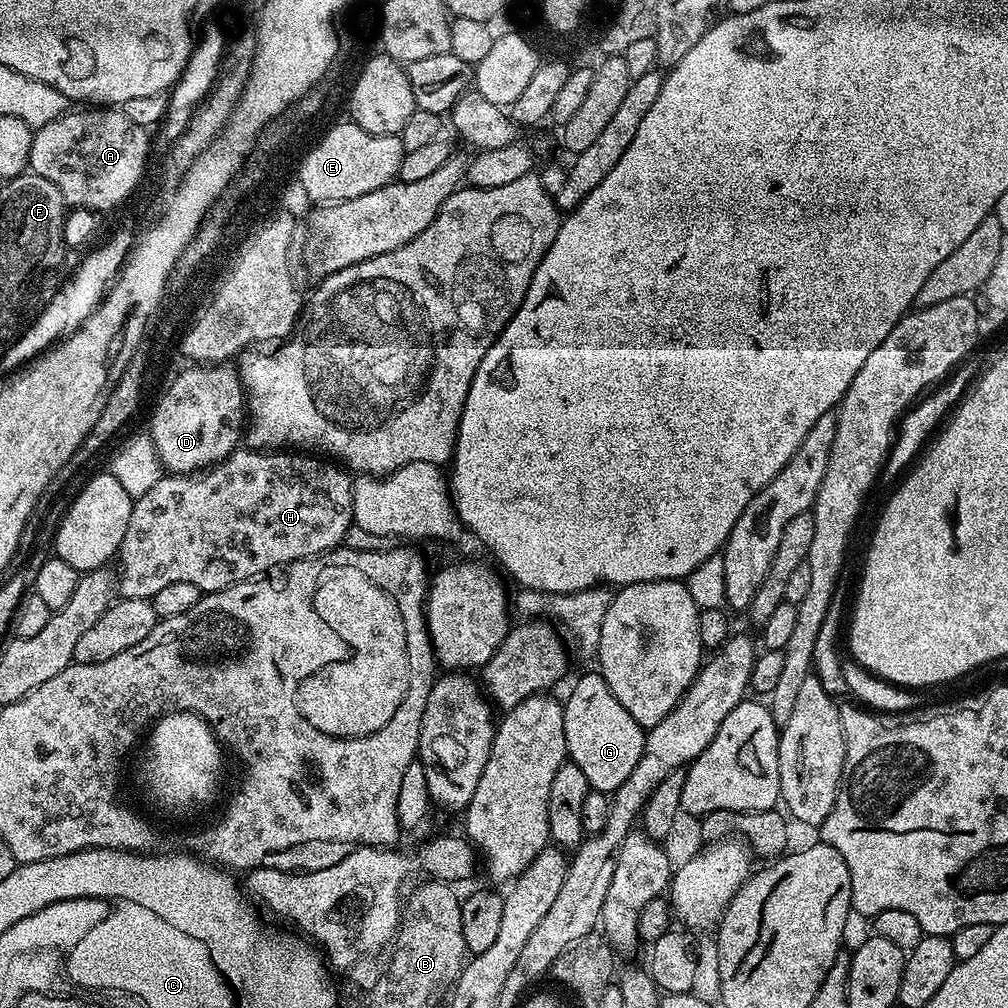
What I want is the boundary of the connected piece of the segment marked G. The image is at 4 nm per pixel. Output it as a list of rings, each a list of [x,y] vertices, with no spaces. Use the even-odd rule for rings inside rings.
[[[592,670],[576,680],[564,705],[564,729],[566,730],[567,759],[586,774],[589,789],[594,792],[614,793],[626,778],[630,778],[638,758],[644,753],[645,729],[640,727],[629,712],[610,694],[599,671]]]

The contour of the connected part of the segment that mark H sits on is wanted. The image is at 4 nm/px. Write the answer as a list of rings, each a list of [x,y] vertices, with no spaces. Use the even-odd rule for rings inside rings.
[[[237,450],[230,453],[226,459],[213,464],[211,468],[195,474],[161,475],[160,480],[156,481],[146,494],[137,496],[132,501],[130,526],[126,526],[126,538],[122,538],[122,546],[118,553],[120,576],[118,572],[116,592],[126,600],[130,598],[152,600],[159,592],[166,591],[171,584],[193,584],[198,590],[197,593],[207,594],[226,590],[231,584],[243,584],[246,580],[263,577],[267,573],[264,572],[267,568],[276,568],[279,564],[287,566],[293,560],[310,560],[322,556],[344,544],[346,530],[354,523],[352,481],[353,477],[339,463],[329,462],[316,454],[297,454],[292,450]]]

